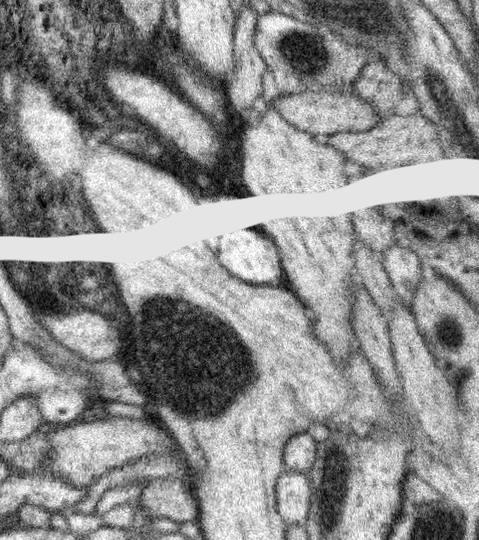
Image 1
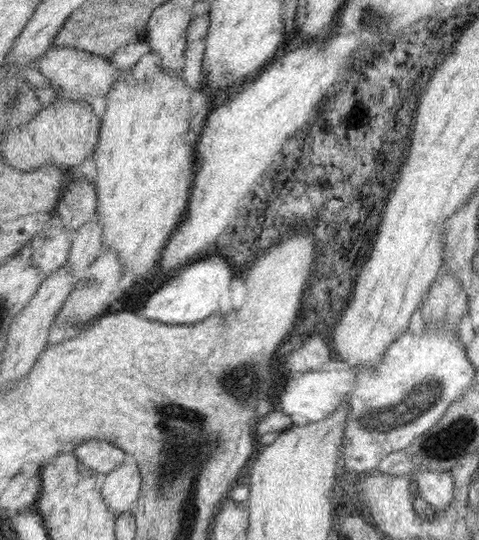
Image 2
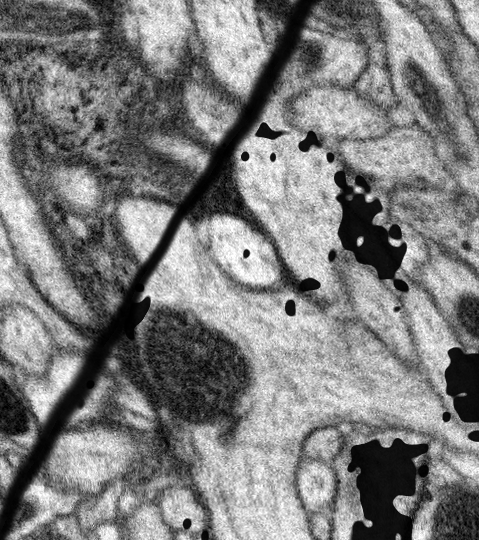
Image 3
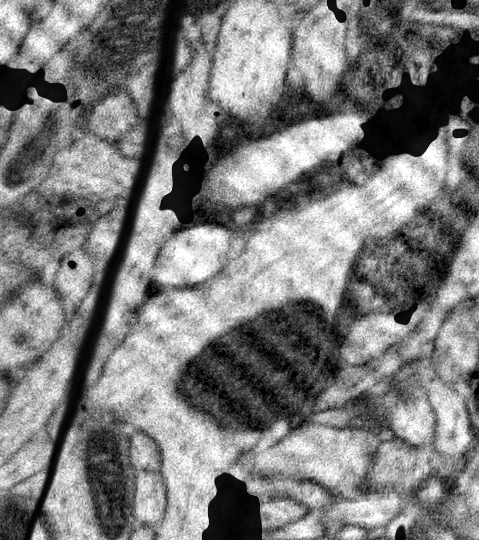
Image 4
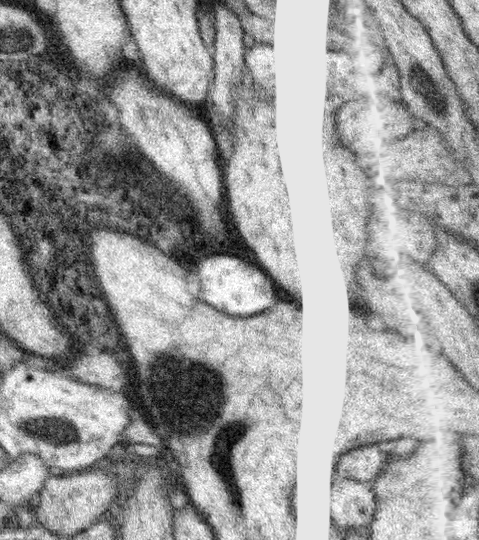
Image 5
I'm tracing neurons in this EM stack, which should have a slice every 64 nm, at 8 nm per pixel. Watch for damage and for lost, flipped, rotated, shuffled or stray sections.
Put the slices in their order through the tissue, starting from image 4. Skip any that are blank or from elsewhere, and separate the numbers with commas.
4, 1, 3, 5, 2

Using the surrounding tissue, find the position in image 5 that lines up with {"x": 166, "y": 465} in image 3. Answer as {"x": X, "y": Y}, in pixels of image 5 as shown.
{"x": 167, "y": 484}

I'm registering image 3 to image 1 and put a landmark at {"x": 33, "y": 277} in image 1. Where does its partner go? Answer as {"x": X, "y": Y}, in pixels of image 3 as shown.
{"x": 71, "y": 297}

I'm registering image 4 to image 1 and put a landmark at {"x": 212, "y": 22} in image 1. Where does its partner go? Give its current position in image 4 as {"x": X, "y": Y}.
{"x": 241, "y": 52}

